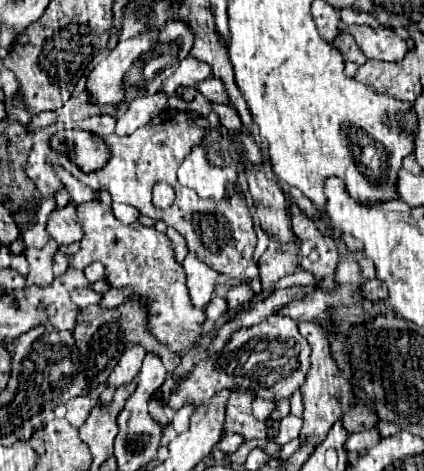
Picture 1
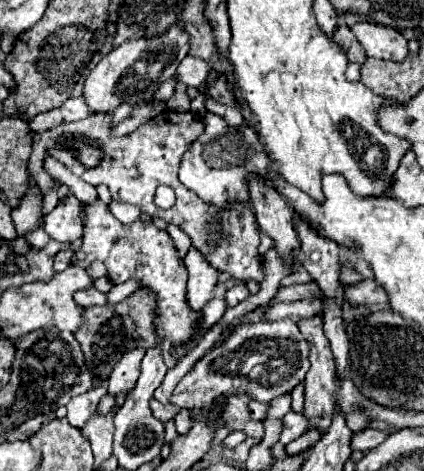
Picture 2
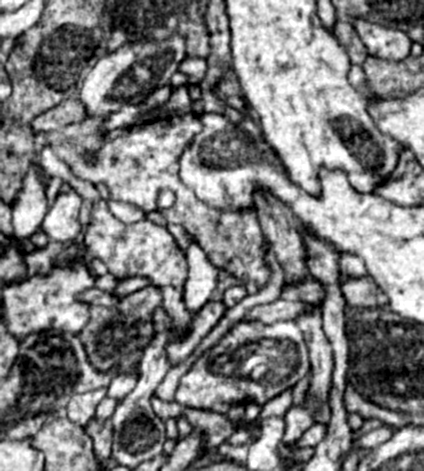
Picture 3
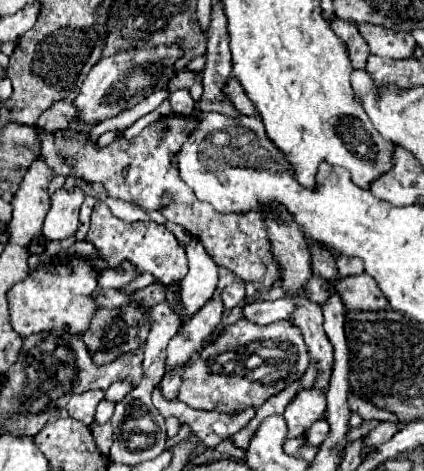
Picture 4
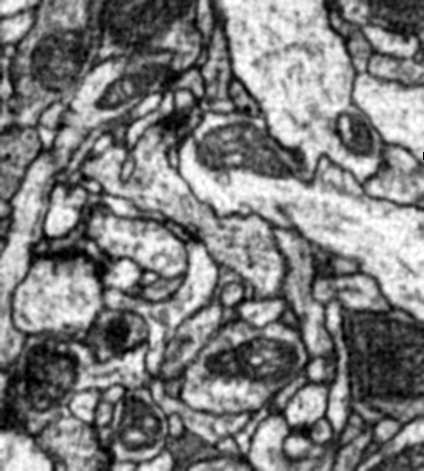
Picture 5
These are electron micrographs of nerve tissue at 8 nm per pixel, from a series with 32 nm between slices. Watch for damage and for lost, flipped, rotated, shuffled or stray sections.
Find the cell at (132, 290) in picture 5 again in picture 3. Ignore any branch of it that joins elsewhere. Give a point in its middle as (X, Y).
(107, 283)

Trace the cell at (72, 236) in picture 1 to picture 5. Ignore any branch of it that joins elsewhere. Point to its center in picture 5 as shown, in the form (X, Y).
(67, 201)

